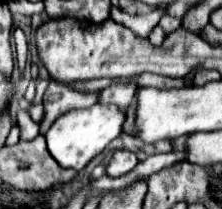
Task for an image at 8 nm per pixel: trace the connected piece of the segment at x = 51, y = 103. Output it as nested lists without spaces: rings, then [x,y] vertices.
[[[51,82],[49,88],[45,90],[45,96],[43,96],[45,116],[39,124],[41,134],[45,134],[49,130],[49,126],[55,122],[57,116],[61,116],[73,108],[89,108],[95,102],[97,102],[97,94],[83,94],[83,92],[77,92],[69,86]]]

